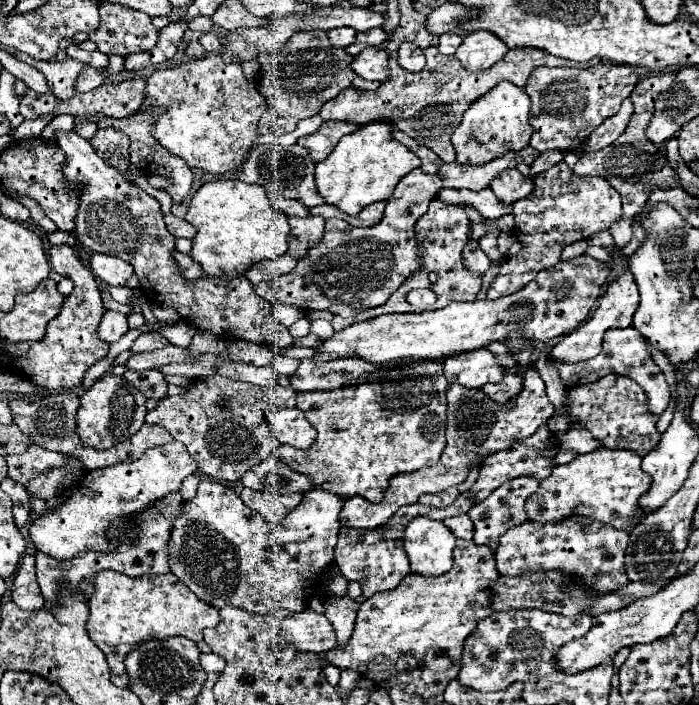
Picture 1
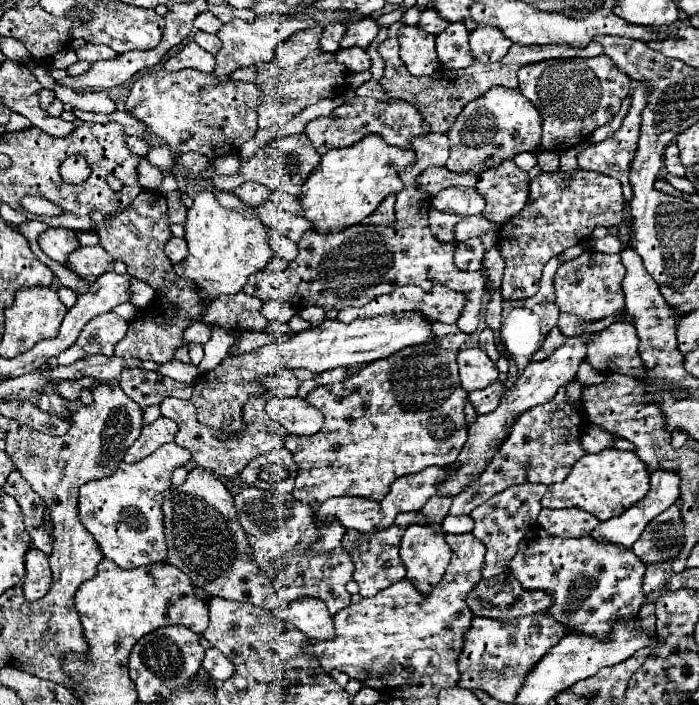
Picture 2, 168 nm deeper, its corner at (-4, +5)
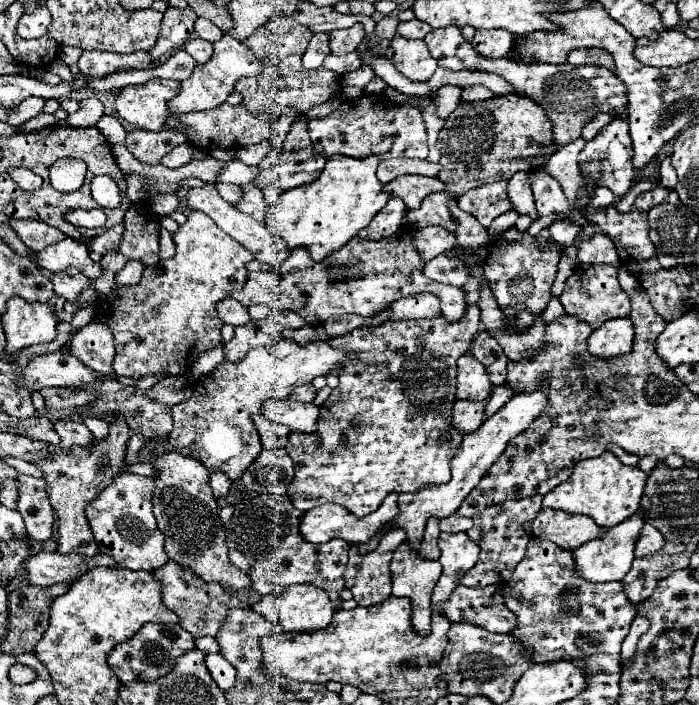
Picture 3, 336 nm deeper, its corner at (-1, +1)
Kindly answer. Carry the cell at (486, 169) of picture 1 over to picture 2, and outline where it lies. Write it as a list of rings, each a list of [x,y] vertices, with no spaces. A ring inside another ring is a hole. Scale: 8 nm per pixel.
[[[428,167],[420,177],[418,177],[418,183],[430,193],[430,195],[436,195],[438,191],[446,189],[446,187],[474,187],[478,181],[478,175],[474,173],[452,173],[448,171],[446,167]]]

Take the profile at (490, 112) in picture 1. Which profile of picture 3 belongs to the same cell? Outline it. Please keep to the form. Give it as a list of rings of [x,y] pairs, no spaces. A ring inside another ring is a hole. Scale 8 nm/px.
[[[497,95],[489,101],[463,103],[463,107],[457,107],[445,119],[445,125],[439,131],[437,149],[441,153],[441,171],[437,177],[441,179],[441,183],[445,183],[445,191],[453,197],[461,197],[469,189],[481,187],[483,183],[511,179],[511,175],[517,171],[531,173],[535,169],[541,169],[557,151],[555,143],[551,143],[551,121],[547,119],[545,111],[533,99],[527,99],[523,95]]]

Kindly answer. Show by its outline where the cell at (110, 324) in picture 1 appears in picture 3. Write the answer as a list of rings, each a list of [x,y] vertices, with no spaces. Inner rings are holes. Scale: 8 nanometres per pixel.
[[[91,321],[87,327],[79,329],[71,339],[69,351],[93,371],[113,375],[111,361],[115,357],[115,341],[107,325]]]

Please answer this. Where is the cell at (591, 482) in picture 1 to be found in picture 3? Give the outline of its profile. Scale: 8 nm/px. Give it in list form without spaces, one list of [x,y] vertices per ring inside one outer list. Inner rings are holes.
[[[605,451],[599,457],[581,459],[575,465],[571,477],[545,495],[543,507],[587,515],[601,527],[615,527],[639,509],[645,479],[647,475],[639,467],[627,467],[613,453]]]

